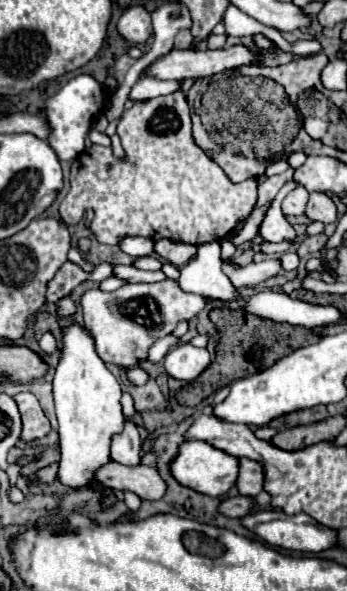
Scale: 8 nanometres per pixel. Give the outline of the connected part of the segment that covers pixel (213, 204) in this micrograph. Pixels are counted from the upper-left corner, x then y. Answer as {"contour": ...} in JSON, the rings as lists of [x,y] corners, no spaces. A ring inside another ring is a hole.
{"contour":[[[182,90],[170,96],[152,98],[148,102],[134,102],[130,110],[124,110],[116,132],[122,140],[126,154],[124,158],[116,158],[112,154],[112,146],[90,146],[72,162],[70,192],[60,204],[60,220],[66,226],[78,224],[84,212],[92,210],[94,218],[90,222],[90,230],[102,244],[116,246],[126,236],[144,236],[152,240],[168,238],[172,242],[200,246],[206,242],[222,240],[254,210],[258,200],[258,180],[246,178],[244,182],[234,184],[224,174],[224,170],[212,162],[212,158],[208,158],[200,146],[196,146],[192,138],[190,110]]]}

